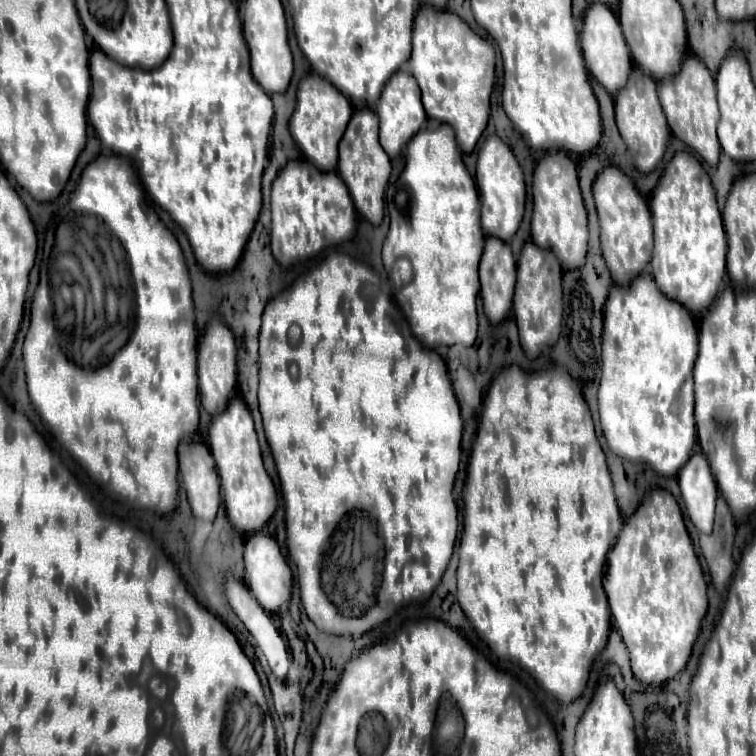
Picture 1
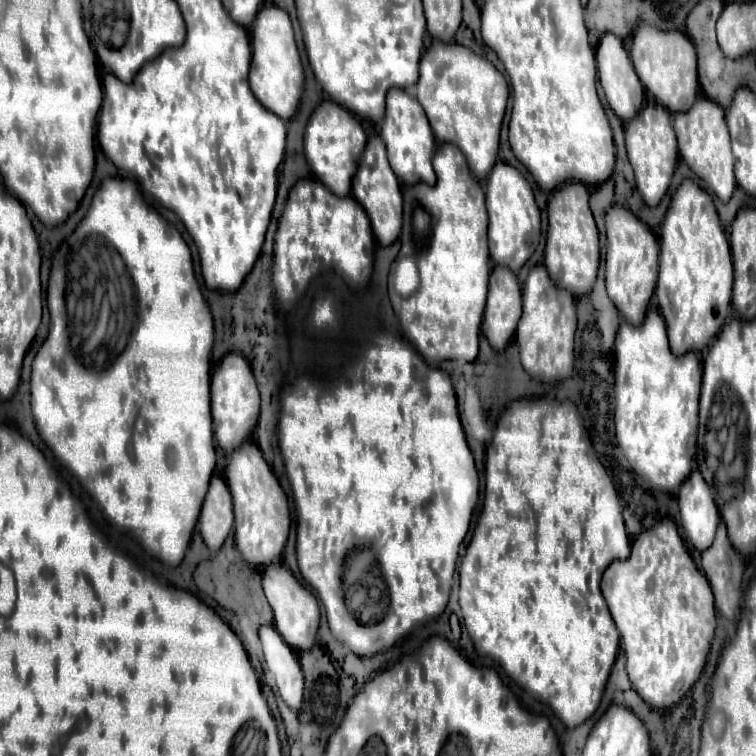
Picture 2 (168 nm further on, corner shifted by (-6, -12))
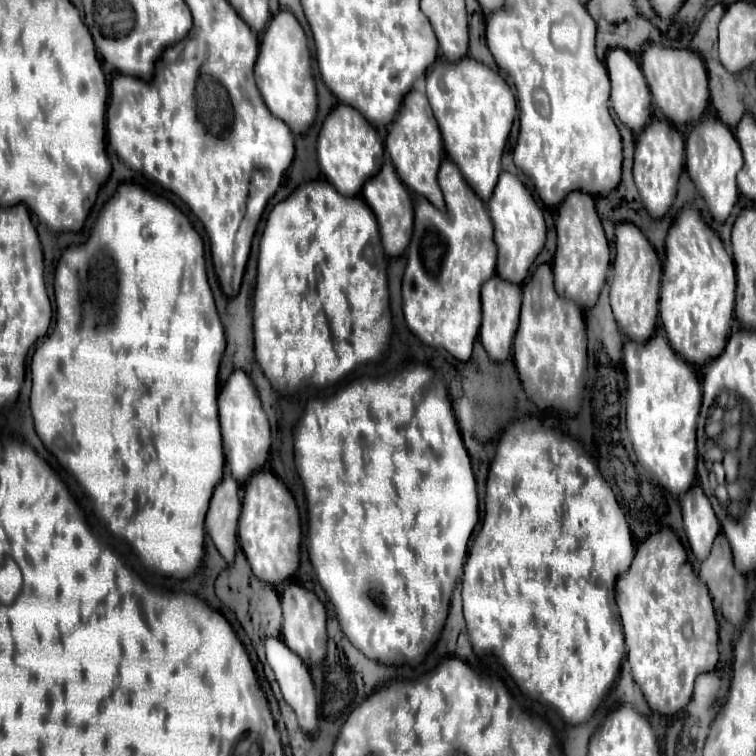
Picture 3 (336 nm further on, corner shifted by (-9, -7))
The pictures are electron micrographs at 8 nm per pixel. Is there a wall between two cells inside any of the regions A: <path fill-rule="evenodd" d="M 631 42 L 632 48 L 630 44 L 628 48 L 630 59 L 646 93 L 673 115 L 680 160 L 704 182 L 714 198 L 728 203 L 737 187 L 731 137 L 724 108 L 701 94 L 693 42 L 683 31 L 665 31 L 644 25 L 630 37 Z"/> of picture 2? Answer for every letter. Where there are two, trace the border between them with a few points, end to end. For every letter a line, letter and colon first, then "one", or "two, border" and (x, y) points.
A: two, border (700, 93), (690, 107), (673, 115)

